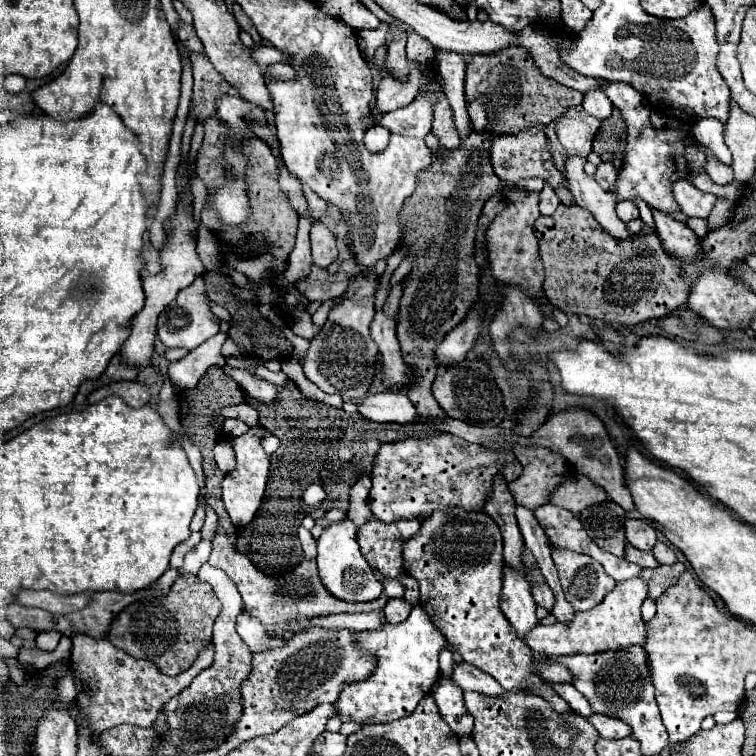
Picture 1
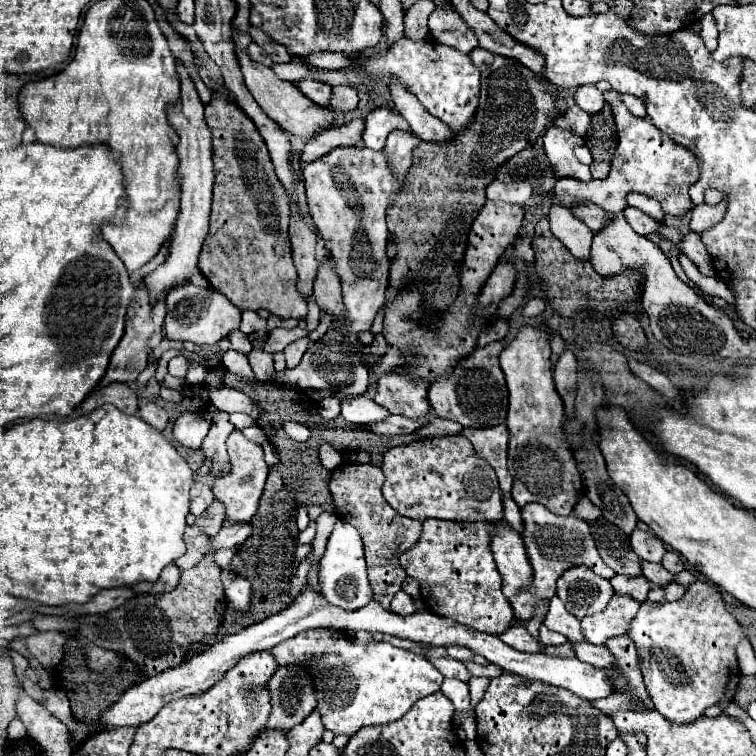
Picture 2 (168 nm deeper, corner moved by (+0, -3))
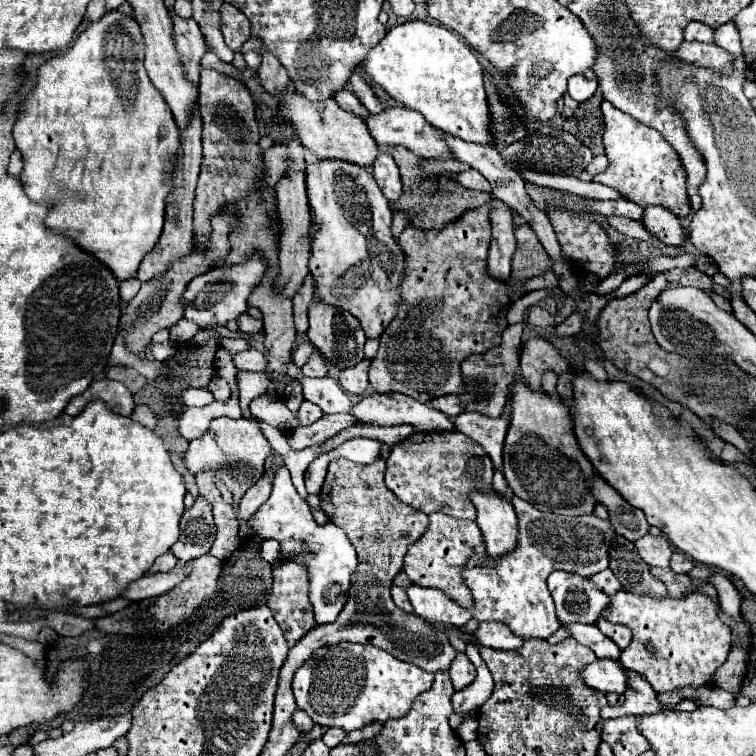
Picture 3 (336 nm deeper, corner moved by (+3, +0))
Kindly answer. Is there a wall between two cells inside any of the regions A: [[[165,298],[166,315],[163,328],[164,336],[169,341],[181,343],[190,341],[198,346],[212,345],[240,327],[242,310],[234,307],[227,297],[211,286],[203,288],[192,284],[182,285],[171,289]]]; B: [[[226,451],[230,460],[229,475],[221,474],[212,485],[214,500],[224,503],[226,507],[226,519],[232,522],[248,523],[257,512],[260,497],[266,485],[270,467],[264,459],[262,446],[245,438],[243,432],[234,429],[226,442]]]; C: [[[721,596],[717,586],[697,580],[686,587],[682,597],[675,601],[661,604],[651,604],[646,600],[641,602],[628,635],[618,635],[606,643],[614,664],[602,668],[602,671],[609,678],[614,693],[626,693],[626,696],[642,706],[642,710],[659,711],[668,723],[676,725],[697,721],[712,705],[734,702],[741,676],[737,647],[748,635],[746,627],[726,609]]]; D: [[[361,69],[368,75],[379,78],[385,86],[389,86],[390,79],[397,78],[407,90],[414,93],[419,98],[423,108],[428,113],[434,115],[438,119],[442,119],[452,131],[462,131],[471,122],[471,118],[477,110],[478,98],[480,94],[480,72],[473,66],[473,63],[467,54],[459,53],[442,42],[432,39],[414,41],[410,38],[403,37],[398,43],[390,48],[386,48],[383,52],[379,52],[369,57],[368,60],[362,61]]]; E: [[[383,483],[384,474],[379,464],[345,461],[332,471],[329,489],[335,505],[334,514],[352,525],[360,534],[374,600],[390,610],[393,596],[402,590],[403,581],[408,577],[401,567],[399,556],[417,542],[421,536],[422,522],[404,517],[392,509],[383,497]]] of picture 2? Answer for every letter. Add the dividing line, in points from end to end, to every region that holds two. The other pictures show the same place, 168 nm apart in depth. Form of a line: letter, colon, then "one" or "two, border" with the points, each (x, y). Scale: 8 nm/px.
A: one
B: one
C: two, border (628, 633), (636, 649), (642, 682), (650, 696), (654, 709)
D: one
E: one

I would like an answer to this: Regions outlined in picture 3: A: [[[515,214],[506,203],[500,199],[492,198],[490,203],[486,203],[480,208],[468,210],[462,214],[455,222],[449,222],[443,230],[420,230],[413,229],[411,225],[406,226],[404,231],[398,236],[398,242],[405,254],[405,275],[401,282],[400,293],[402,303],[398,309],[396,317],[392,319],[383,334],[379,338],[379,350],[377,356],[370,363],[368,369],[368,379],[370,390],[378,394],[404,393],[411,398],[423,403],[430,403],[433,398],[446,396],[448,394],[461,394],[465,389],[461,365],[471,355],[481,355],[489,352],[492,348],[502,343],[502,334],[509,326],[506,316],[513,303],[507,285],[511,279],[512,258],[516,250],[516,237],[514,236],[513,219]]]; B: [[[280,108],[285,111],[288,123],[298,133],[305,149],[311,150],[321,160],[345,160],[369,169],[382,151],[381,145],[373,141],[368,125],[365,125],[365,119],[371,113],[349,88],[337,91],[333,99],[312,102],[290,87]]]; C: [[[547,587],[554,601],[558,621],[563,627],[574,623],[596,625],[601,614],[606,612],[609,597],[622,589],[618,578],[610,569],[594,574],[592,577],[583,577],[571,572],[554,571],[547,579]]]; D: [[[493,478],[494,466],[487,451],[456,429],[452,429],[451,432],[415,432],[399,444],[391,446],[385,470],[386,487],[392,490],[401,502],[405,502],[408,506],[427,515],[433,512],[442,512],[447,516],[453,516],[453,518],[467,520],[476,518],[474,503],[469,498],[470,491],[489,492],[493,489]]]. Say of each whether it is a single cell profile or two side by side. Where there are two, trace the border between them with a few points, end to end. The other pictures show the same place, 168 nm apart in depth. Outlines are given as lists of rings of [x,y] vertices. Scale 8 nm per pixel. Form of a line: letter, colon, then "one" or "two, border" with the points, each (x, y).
A: two, border (490, 203), (488, 216), (491, 239), (486, 258), (487, 268), (492, 276), (508, 282)
B: two, border (332, 99), (347, 111), (364, 119)
C: two, border (588, 578), (599, 587), (608, 597)
D: one

